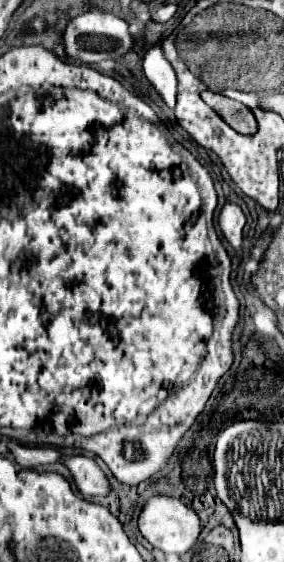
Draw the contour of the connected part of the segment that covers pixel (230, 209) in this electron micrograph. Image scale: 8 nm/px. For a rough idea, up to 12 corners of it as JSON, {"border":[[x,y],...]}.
{"border":[[237,204],[219,212],[219,230],[237,250],[245,214]]}

